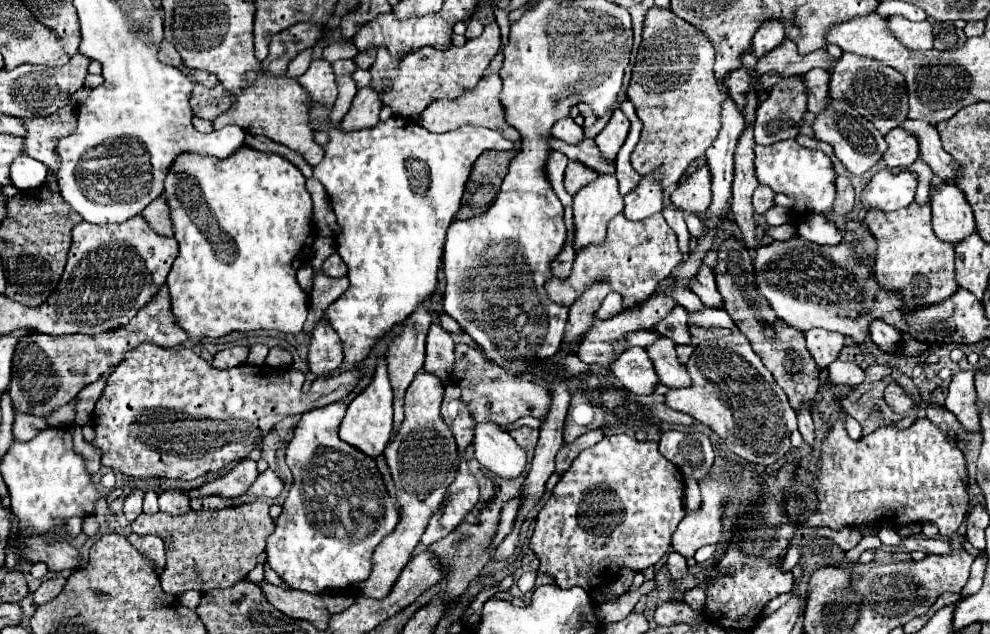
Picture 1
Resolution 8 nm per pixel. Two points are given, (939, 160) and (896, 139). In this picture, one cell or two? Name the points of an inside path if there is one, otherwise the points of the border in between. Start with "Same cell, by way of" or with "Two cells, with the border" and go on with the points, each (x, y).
Two cells, with the border (898, 127), (901, 128), (903, 131), (909, 132), (912, 136), (914, 136), (915, 141), (918, 143), (919, 157)

